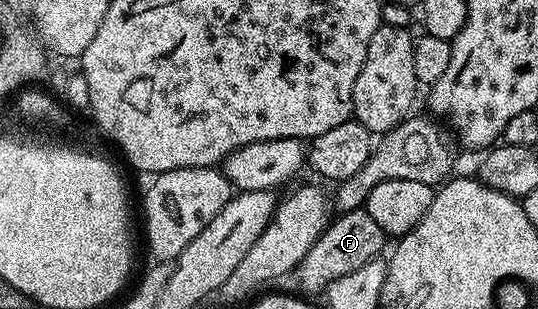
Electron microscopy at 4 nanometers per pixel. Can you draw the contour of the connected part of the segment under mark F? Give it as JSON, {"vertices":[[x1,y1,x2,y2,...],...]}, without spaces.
{"vertices":[[364,208,352,210,346,214,338,213,325,227,325,231,315,240,315,244,303,256,301,265,295,271,295,278,301,281,305,290,324,291,332,282,339,282,343,276,356,274,359,268,370,265,373,258,387,242,387,236,371,220,371,216]]}

